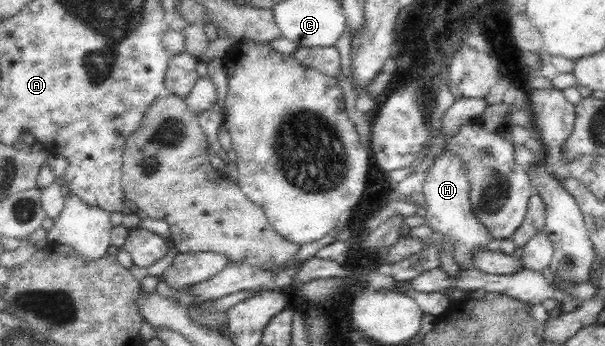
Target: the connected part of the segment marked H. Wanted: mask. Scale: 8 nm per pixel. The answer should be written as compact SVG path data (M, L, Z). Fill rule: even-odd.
M448 151L437 154L435 164L425 173L423 188L427 209L425 219L429 227L443 233L451 243L453 259L461 270L475 269L475 251L491 251L498 242L493 239L491 230L481 224L473 212L468 177L458 157Z

